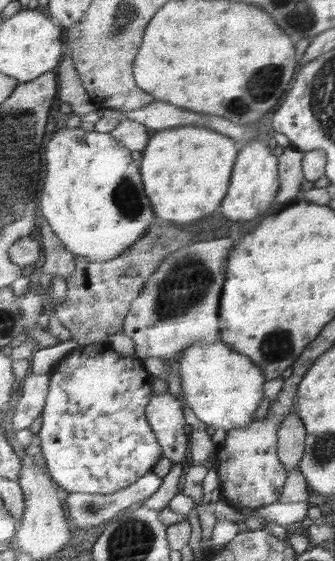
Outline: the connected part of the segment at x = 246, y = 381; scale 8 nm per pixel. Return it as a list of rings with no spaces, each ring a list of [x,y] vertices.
[[[223,341],[197,343],[179,359],[179,372],[184,384],[184,396],[192,410],[209,425],[233,431],[249,427],[257,421],[255,413],[267,399],[266,372],[250,355],[237,351]]]

